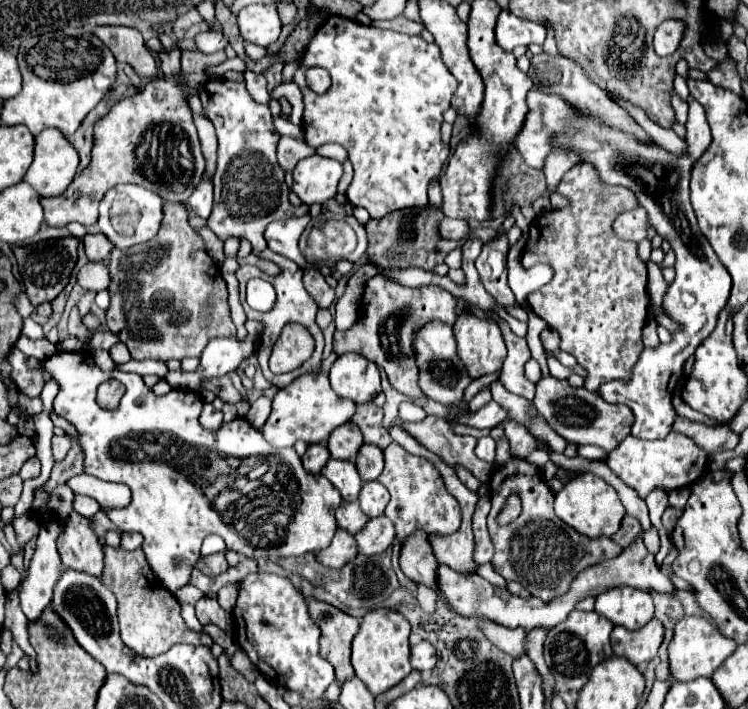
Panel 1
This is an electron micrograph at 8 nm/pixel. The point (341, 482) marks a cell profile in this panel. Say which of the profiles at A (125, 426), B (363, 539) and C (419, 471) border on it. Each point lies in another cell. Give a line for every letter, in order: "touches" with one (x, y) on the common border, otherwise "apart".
A: touches (332, 484)
B: apart
C: apart

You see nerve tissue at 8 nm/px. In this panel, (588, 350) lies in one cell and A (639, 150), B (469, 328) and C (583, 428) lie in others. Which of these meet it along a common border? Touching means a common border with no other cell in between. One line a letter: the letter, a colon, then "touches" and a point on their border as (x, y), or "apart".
A: touches (611, 184)
B: apart
C: touches (590, 390)

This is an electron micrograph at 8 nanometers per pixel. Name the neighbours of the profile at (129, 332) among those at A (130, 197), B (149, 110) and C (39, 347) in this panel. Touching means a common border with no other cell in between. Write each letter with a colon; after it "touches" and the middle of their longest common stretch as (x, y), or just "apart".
A: touches (151, 238)
B: touches (174, 202)
C: apart

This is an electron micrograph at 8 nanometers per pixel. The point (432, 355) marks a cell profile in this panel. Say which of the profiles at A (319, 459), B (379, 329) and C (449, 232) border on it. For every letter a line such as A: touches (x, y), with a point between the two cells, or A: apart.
A: apart
B: touches (415, 351)
C: apart

